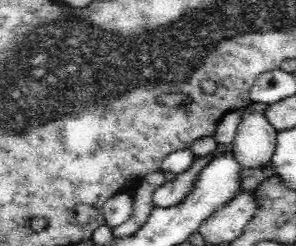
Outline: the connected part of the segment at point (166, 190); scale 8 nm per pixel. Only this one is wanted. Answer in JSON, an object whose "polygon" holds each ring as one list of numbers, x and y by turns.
{"polygon":[[221,144,216,153,196,158,196,161,188,171,179,173,177,176,166,180,158,189,154,189,153,202,156,207,174,207,178,205,186,193,190,191,196,175,209,163,218,153,226,152,228,147]]}

